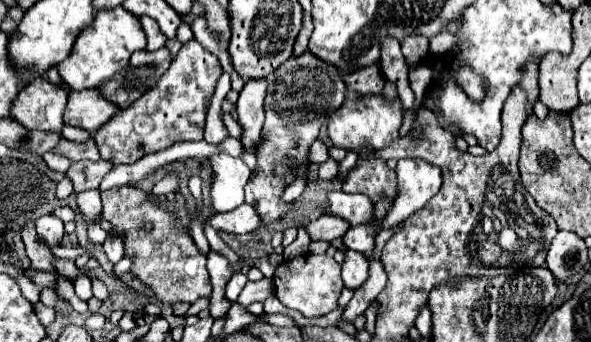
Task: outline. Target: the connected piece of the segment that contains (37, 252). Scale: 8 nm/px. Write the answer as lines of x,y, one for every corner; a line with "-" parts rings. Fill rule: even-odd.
27,224
27,228
23,230
23,242
25,242
25,250
27,256
31,260
31,270
39,270
39,272
53,272
53,252
47,250
41,242
39,236
35,234
35,230
31,230
31,224

